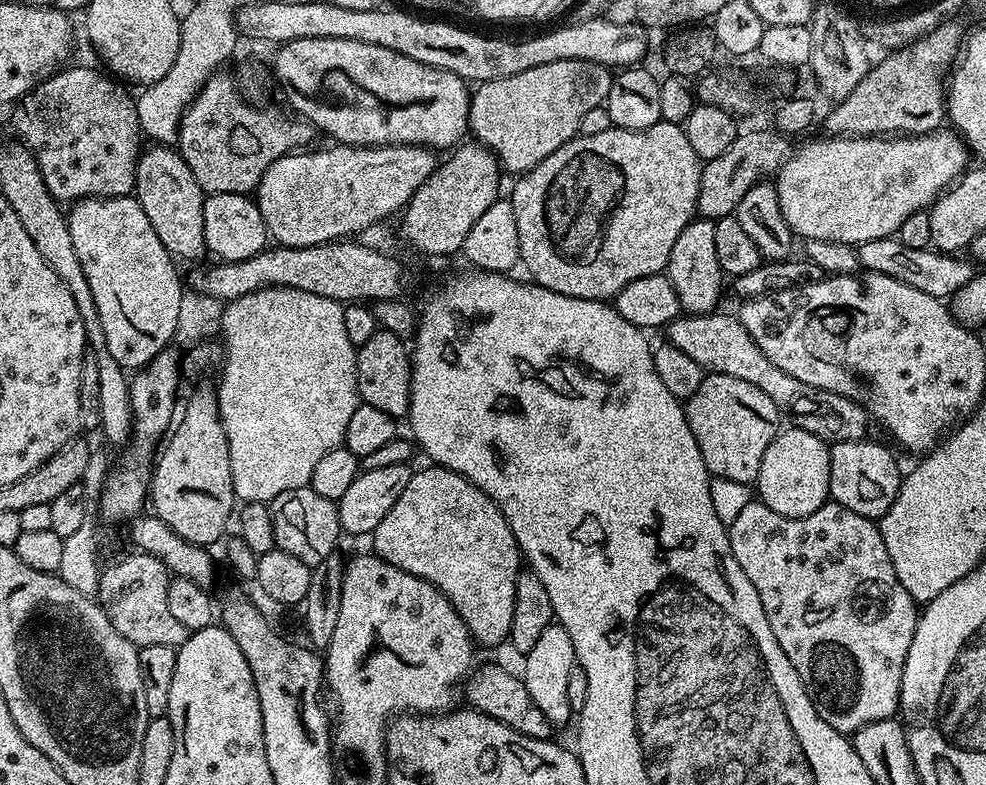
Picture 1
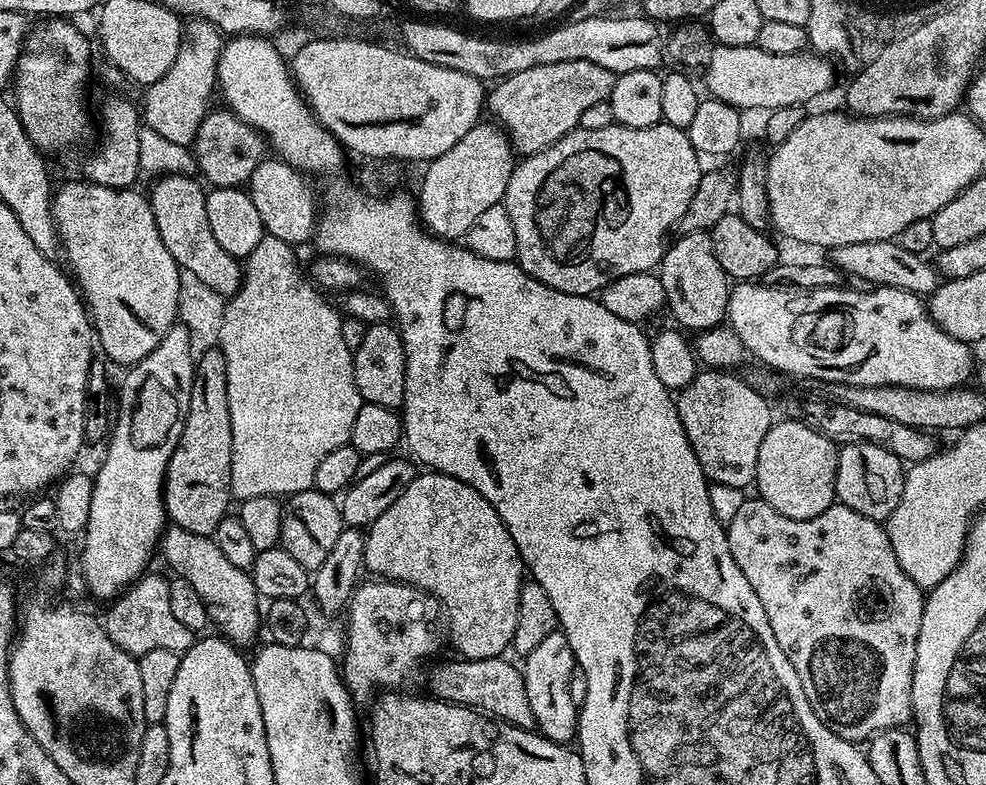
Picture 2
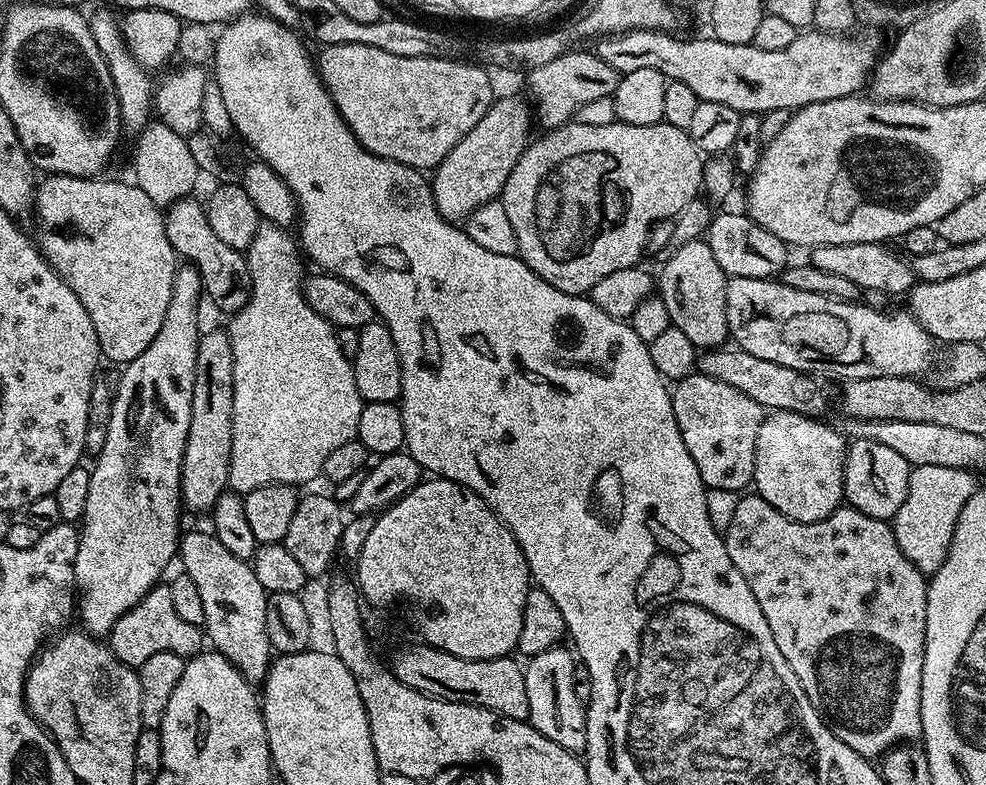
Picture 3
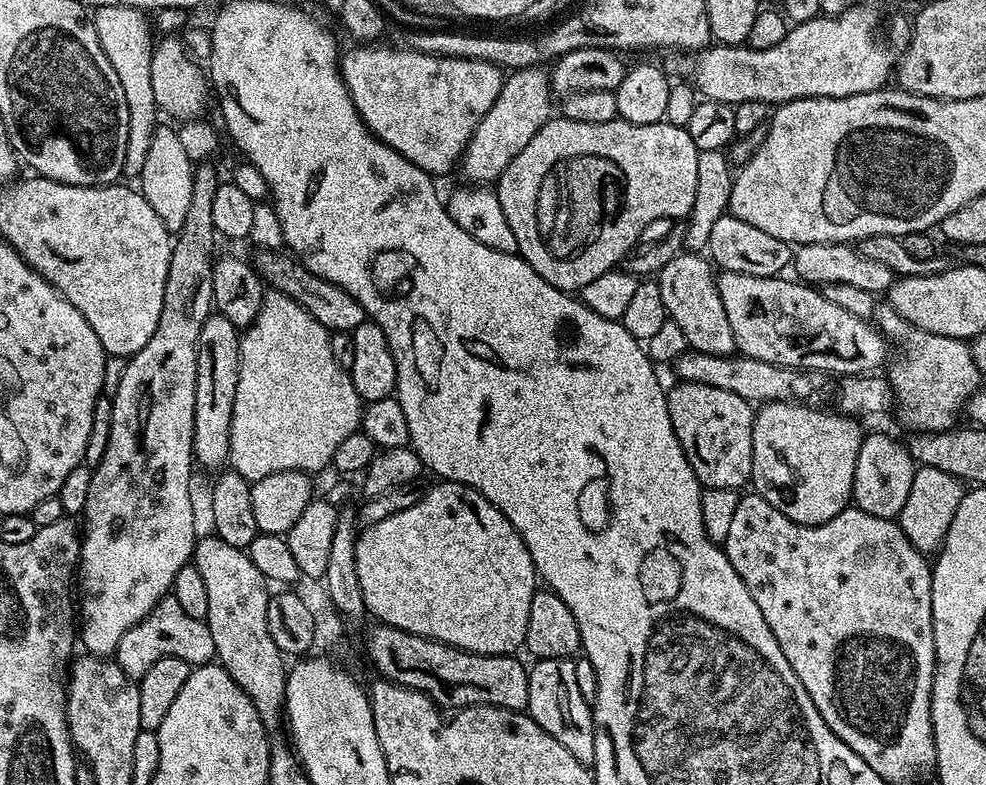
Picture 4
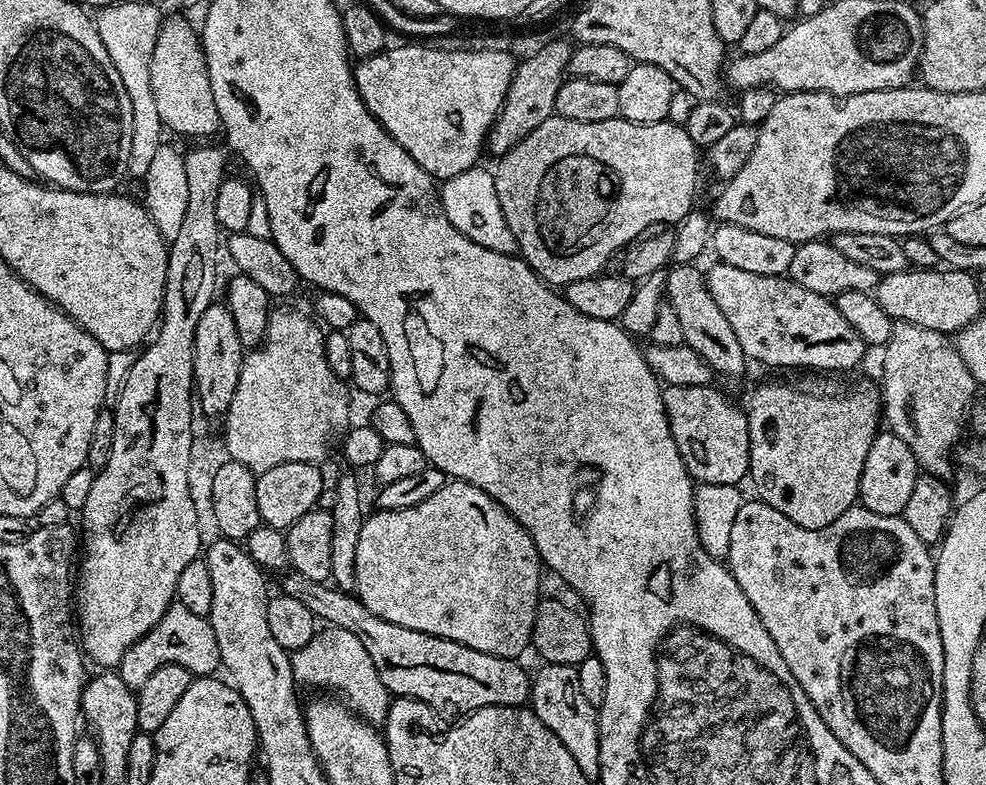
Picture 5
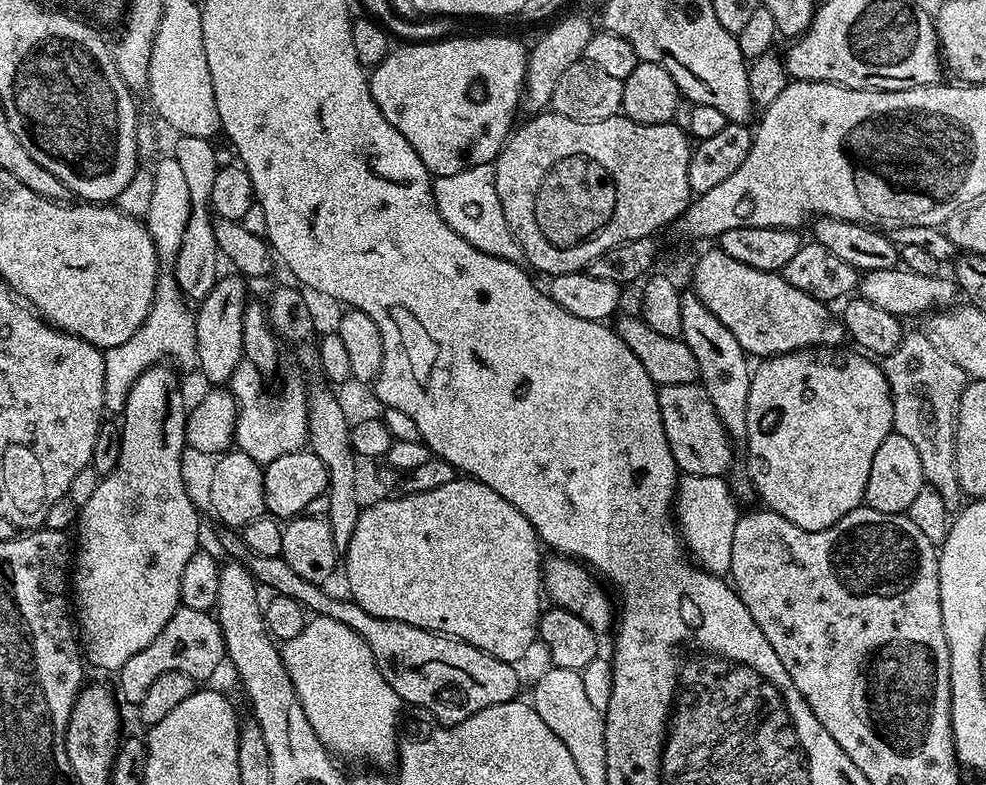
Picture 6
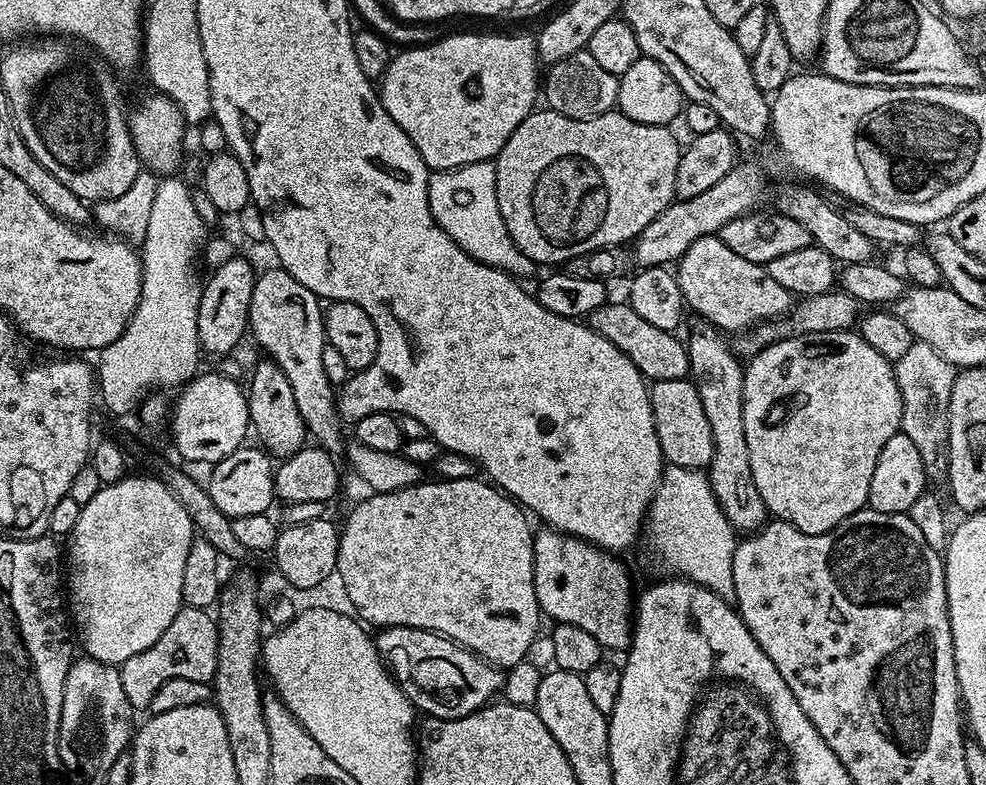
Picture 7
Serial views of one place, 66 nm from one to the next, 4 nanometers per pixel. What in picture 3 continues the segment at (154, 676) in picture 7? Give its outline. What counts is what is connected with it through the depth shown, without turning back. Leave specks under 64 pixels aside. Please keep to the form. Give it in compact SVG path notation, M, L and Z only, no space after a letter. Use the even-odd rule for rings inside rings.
M161 582L150 589L146 598L138 602L118 622L114 622L111 632L106 637L106 643L112 653L123 664L139 670L142 662L146 662L153 654L178 654L185 658L191 658L201 651L206 636L201 625L186 622L174 610L174 602L170 598L168 584Z

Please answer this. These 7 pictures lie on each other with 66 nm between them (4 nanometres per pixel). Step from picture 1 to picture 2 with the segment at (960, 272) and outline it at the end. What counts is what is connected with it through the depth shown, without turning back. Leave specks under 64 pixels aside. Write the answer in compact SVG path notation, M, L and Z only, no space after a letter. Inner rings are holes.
M896 240L854 242L846 246L838 246L831 249L830 260L849 277L857 276L858 279L865 280L865 285L906 290L921 298L927 297L942 280L931 259L910 254L910 250L902 250L902 246Z

